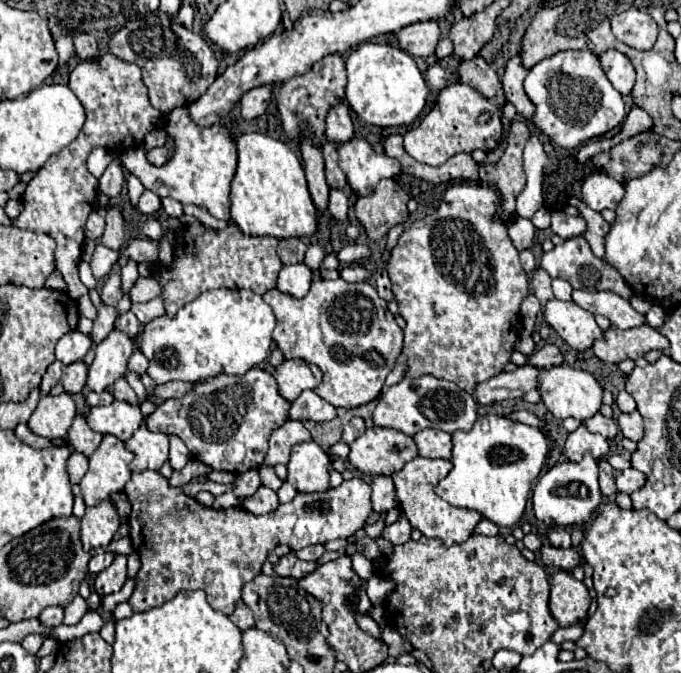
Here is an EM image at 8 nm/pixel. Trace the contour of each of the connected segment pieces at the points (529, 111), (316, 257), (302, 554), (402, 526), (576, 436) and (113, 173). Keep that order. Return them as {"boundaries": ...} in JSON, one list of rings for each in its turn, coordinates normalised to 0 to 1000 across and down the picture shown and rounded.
{"boundaries":[[[[764,80],[752,83],[743,95],[743,104],[740,104],[740,113],[737,113],[737,131],[740,131],[740,140],[743,140],[743,149],[752,152],[761,163],[761,169],[767,169],[775,181],[784,178],[784,155],[775,149],[769,131],[767,131],[767,122],[772,116],[775,104],[767,98],[767,89],[764,89]]],[[[458,363],[452,366],[449,377],[446,377],[446,392],[455,398],[455,401],[464,401],[476,386],[476,371],[467,366],[467,363]]],[[[455,808],[455,811],[446,811],[443,817],[435,820],[435,826],[441,832],[470,832],[476,823],[476,811],[473,808]]],[[[587,761],[587,770],[579,779],[564,782],[558,799],[571,802],[576,808],[593,808],[602,802],[602,788],[605,782],[599,779],[599,773],[593,773],[593,761]]],[[[852,630],[831,654],[828,660],[828,678],[837,684],[837,686],[852,686],[858,672],[869,672],[869,678],[878,684],[884,678],[890,678],[896,669],[893,663],[893,654],[881,645],[872,645],[872,642],[863,642],[860,630]]],[[[167,238],[153,259],[147,262],[147,285],[153,285],[159,294],[173,294],[179,285],[179,273],[182,273],[182,259],[179,259],[179,244],[176,238]]]]}

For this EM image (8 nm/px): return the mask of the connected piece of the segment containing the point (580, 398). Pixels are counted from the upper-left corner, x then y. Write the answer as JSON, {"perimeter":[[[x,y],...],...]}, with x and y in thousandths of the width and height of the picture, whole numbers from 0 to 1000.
{"perimeter":[[[816,544],[816,547],[799,547],[793,556],[793,582],[802,606],[822,624],[840,618],[852,627],[869,621],[881,603],[884,603],[884,574],[881,568],[860,550],[846,550],[837,544]]]}

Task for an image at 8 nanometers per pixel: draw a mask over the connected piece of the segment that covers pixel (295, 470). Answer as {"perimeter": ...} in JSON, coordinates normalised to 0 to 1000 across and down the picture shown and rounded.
{"perimeter":[[[464,657],[435,660],[423,686],[423,710],[438,731],[476,731],[485,722],[482,678]]]}

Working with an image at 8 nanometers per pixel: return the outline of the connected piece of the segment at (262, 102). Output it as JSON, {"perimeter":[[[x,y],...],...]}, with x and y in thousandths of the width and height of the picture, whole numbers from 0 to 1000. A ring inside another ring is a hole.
{"perimeter":[[[379,128],[364,134],[355,149],[352,149],[352,160],[355,160],[355,175],[358,178],[373,178],[379,172],[385,172],[396,155],[399,137],[396,128]]]}

